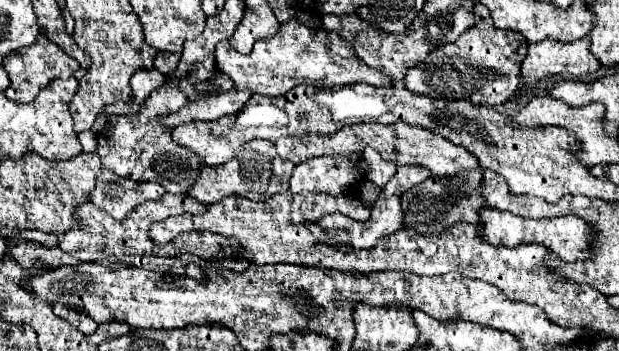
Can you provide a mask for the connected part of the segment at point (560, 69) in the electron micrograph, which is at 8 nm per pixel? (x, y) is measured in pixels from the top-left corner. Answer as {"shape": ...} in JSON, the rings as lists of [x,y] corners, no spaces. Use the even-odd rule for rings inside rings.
{"shape":[[[544,39],[538,43],[530,43],[528,45],[528,53],[520,65],[520,95],[524,95],[528,89],[532,89],[538,81],[552,77],[552,75],[562,75],[562,77],[574,77],[574,79],[584,79],[594,75],[600,69],[598,59],[590,53],[590,39],[578,39],[578,41],[570,41],[570,43],[562,43],[558,39]]]}

